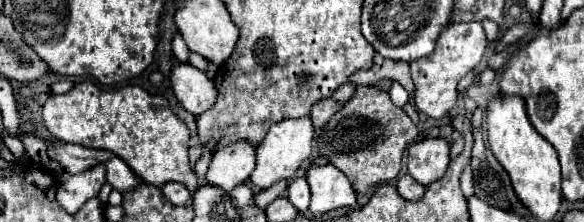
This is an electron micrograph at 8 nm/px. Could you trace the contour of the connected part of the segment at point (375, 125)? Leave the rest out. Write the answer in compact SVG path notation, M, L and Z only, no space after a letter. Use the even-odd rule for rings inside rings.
M357 87L353 99L349 99L329 123L319 129L317 151L331 165L347 175L357 193L367 193L375 185L389 183L401 169L403 151L417 137L417 125L407 117L401 107L395 107L389 93L379 87Z

